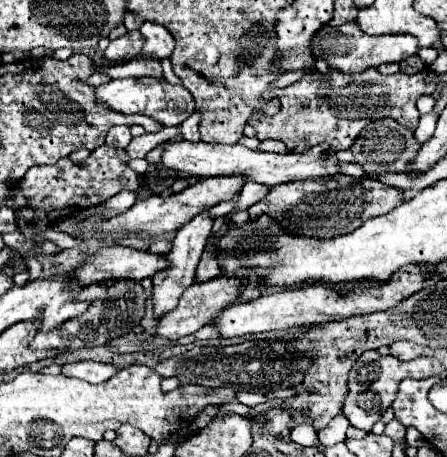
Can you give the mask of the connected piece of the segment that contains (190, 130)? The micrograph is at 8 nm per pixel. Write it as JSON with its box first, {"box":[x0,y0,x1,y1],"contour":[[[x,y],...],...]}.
{"box":[181,113,201,143],"contour":[[[193,113],[189,119],[185,119],[185,123],[181,125],[183,139],[193,141],[193,143],[197,143],[197,141],[199,141],[199,131],[197,131],[199,121],[201,121],[201,115],[199,115],[199,113]]]}

